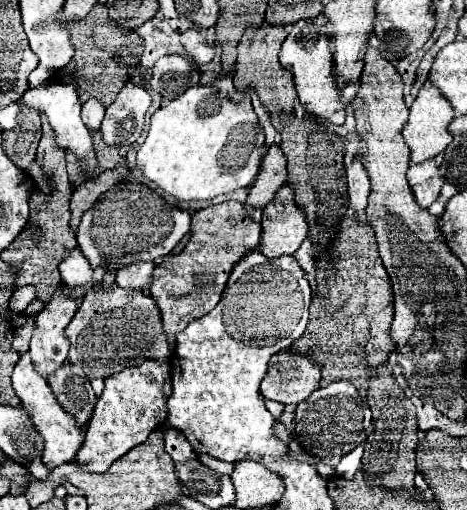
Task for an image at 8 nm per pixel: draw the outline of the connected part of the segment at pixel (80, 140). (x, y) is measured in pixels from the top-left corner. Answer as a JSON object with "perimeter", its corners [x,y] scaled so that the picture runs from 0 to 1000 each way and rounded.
{"perimeter":[[[103,159],[99,167],[90,165],[77,173],[60,175],[51,182],[51,202],[56,202],[56,210],[77,214],[77,218],[103,225],[107,245],[116,249],[116,261],[120,261],[120,280],[133,292],[154,296],[154,300],[163,300],[163,308],[180,312],[180,320],[176,320],[180,327],[206,327],[210,324],[206,304],[201,304],[201,288],[197,288],[193,257],[188,257],[188,249],[171,233],[176,202],[171,202],[171,190],[167,190],[158,167]]]}

